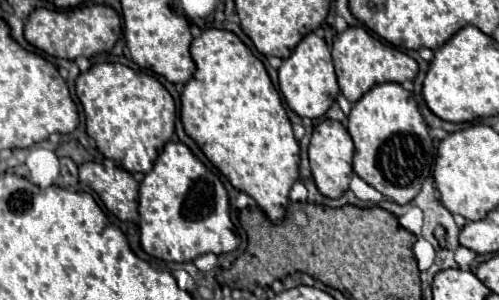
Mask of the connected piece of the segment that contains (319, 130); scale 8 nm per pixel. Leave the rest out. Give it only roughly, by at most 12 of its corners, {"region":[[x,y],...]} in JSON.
{"region":[[324,119],[308,157],[318,191],[338,199],[352,179],[348,131]]}

